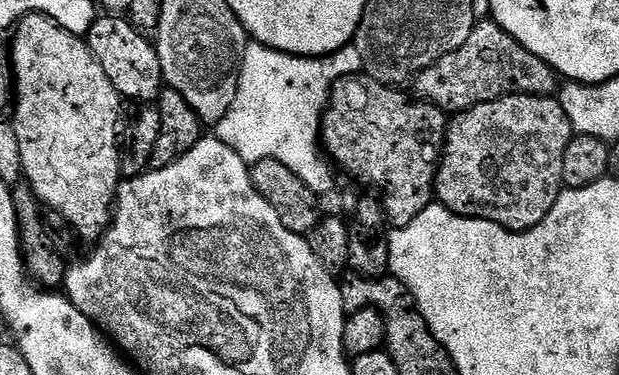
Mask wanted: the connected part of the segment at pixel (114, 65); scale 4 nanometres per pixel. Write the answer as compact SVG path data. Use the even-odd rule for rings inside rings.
M100 16L90 28L86 41L94 60L102 64L102 72L110 84L114 84L121 99L128 98L135 104L152 104L159 99L162 87L165 85L164 73L160 67L160 57L155 45L149 39L141 36L127 17Z

